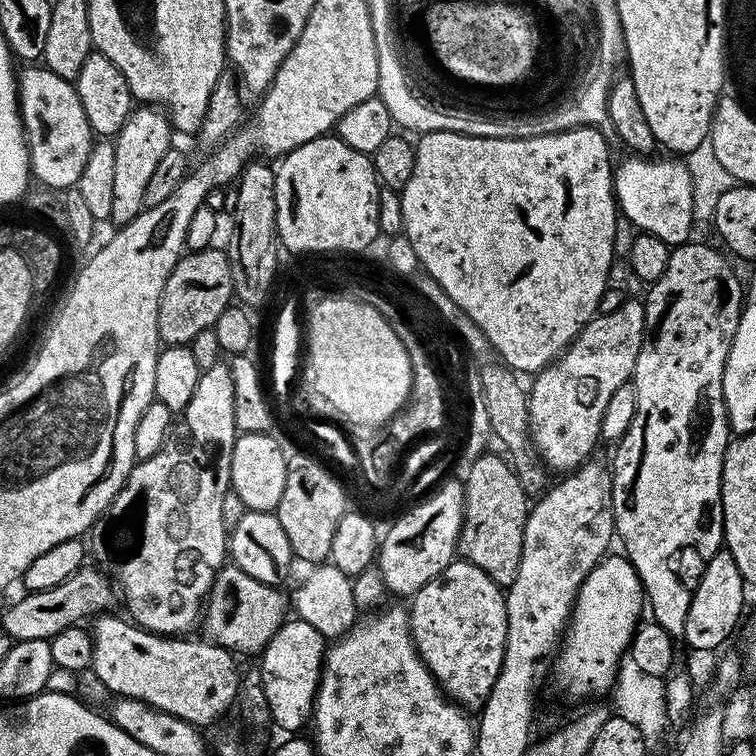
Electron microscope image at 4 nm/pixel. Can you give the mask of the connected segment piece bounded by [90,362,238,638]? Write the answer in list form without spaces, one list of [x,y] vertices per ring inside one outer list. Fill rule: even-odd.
[[[221,362],[203,369],[198,378],[198,386],[194,386],[194,398],[186,402],[183,412],[179,413],[178,419],[173,423],[172,429],[168,431],[168,436],[162,442],[162,446],[153,456],[145,460],[137,460],[136,465],[130,470],[122,490],[110,502],[110,506],[92,523],[90,537],[90,556],[103,571],[112,577],[118,585],[119,595],[128,603],[127,615],[133,624],[145,628],[147,632],[154,632],[161,636],[179,637],[181,634],[188,634],[192,627],[197,627],[198,621],[202,616],[202,605],[205,603],[208,591],[212,589],[212,583],[221,568],[226,564],[226,553],[228,552],[228,537],[230,530],[222,522],[222,498],[232,487],[230,478],[230,458],[234,454],[234,442],[238,435],[236,419],[234,418],[234,374],[227,363]]]

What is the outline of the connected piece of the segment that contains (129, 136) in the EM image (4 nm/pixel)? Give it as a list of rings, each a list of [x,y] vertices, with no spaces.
[[[140,106],[130,114],[122,130],[114,137],[114,186],[112,188],[111,223],[129,224],[143,212],[146,186],[158,167],[162,154],[173,147],[174,129],[165,113],[155,106]]]

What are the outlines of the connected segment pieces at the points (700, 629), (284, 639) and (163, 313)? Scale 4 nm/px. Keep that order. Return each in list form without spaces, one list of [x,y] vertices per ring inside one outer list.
[[[727,550],[716,552],[702,574],[696,593],[692,595],[690,610],[686,614],[683,643],[688,643],[700,652],[708,652],[726,643],[744,612],[744,591],[746,585],[738,566],[734,564],[734,558]]]
[[[299,618],[285,620],[283,626],[270,638],[259,657],[261,682],[269,702],[271,723],[285,728],[285,733],[296,734],[303,724],[312,719],[312,707],[316,705],[316,691],[320,689],[320,674],[324,670],[326,639],[310,623]]]
[[[219,247],[204,248],[200,252],[188,252],[174,266],[158,306],[158,330],[165,345],[191,345],[202,330],[215,324],[218,314],[233,303],[232,275],[227,251]]]

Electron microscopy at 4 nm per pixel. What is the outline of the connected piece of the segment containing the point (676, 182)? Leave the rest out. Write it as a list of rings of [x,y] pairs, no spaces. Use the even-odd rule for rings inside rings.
[[[626,156],[613,171],[617,207],[647,235],[660,238],[669,248],[687,243],[693,218],[693,183],[685,163],[678,158]]]

